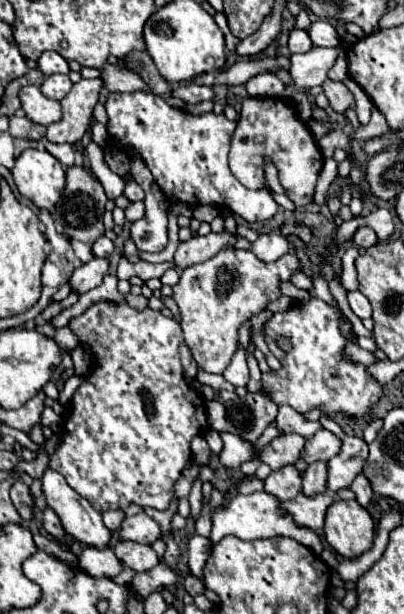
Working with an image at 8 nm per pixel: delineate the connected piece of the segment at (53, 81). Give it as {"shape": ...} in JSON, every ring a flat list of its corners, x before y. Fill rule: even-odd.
{"shape":[[51,74,49,78,45,78,45,82,41,84,41,92,51,98,51,100,61,100,65,98,65,94,71,90,71,80,65,74]]}

